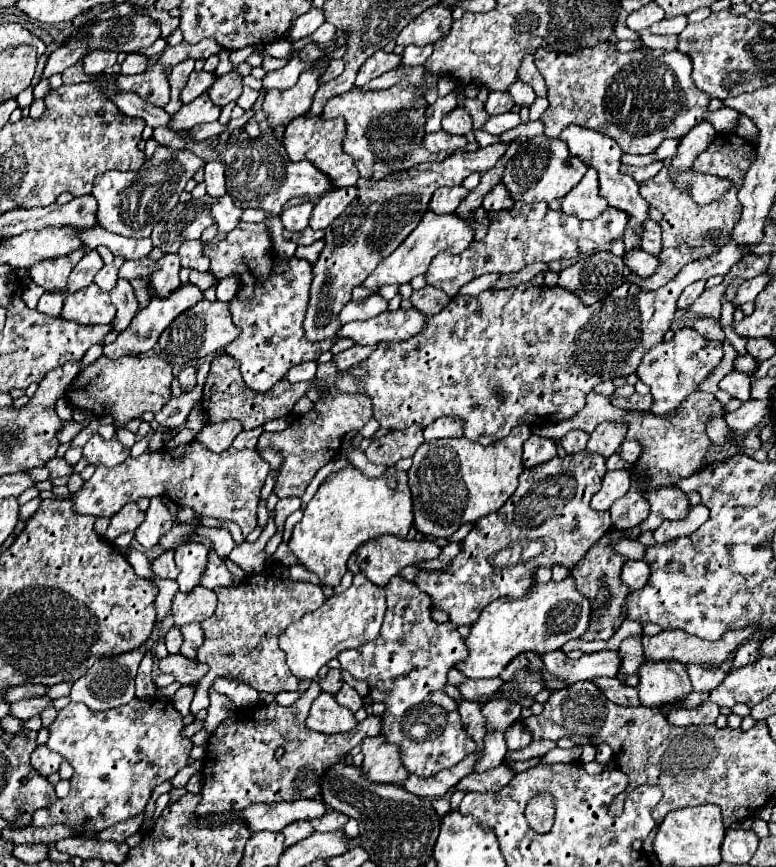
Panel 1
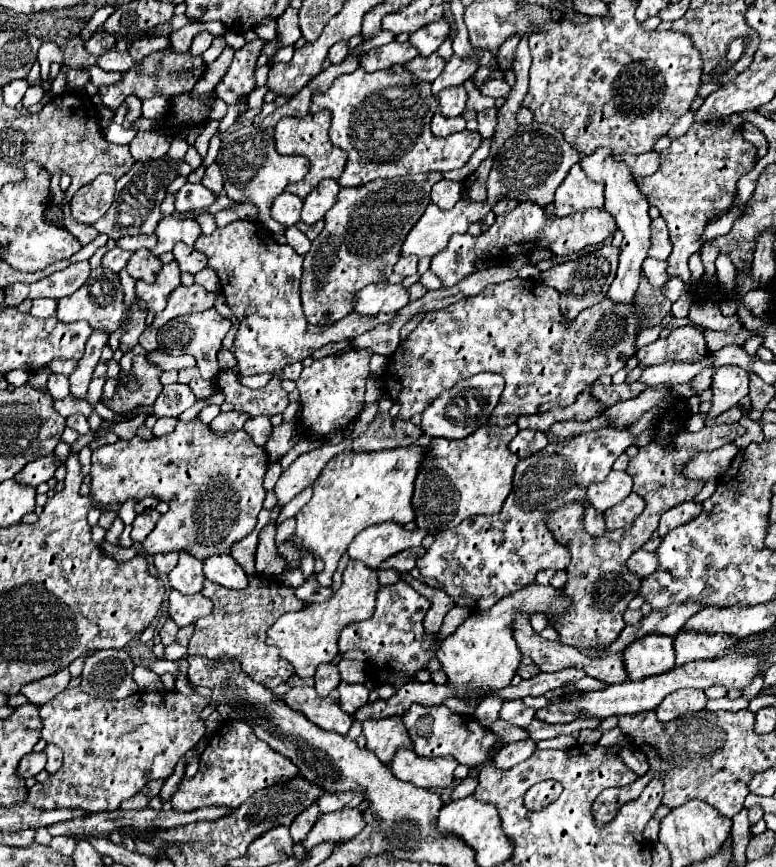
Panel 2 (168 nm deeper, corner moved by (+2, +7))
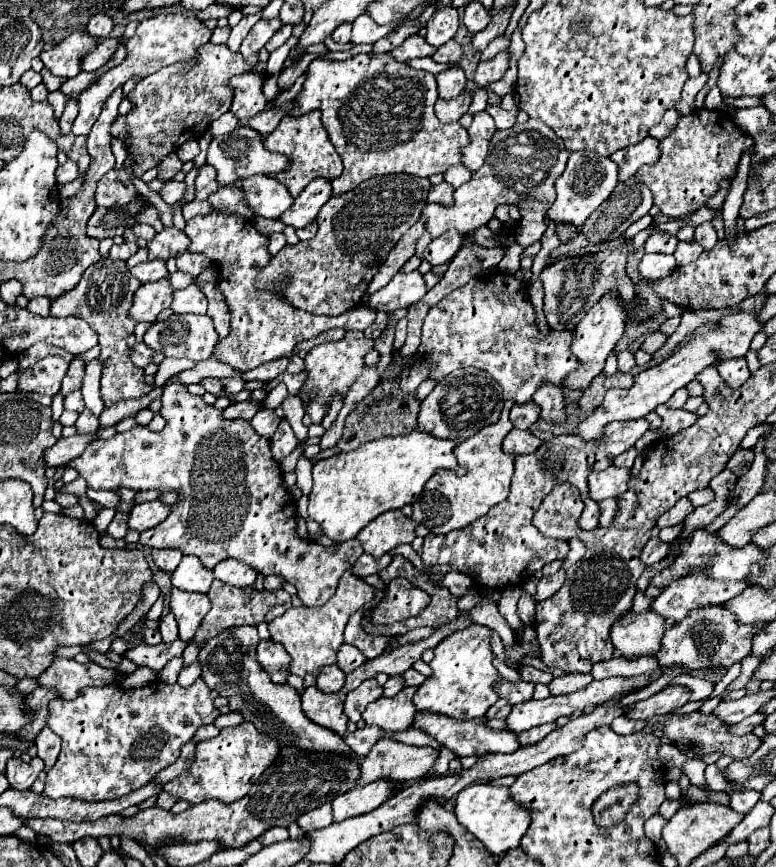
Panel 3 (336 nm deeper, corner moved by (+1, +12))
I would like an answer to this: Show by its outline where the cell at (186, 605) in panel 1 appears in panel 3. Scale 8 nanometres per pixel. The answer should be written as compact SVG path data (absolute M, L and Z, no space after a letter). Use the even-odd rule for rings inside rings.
M175 589L171 591L171 611L175 615L175 621L179 625L179 639L189 643L195 637L195 631L199 629L203 617L211 609L211 601L207 595L201 593L189 593Z

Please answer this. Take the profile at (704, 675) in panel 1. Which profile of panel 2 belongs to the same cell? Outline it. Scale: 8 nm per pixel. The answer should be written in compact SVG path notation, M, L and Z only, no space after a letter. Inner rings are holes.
M678 632L674 638L674 652L676 652L676 666L682 666L692 660L708 660L726 654L734 644L736 638L728 634L706 634L706 632Z

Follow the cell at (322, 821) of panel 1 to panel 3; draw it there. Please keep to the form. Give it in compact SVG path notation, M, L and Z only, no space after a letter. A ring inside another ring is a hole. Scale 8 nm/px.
M379 739L371 751L363 757L361 779L357 785L367 785L377 779L385 781L415 781L421 779L437 759L435 749L431 747L413 747L397 743L393 739Z

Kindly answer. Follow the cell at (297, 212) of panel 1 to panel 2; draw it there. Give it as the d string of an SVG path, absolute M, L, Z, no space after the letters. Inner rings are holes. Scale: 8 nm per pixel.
M282 192L272 204L272 218L282 226L296 224L300 220L300 212L302 212L302 200L290 192Z

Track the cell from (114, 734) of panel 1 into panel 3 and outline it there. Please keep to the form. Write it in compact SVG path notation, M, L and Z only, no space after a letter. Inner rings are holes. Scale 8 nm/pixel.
M197 679L189 687L181 687L177 683L169 685L163 681L155 681L143 689L121 689L121 687L99 687L99 689L83 689L83 693L75 701L53 699L49 705L49 719L47 725L61 737L63 747L59 753L57 763L47 773L45 779L45 797L59 799L59 797L73 797L81 801L105 801L127 795L151 781L161 769L171 765L181 747L195 735L201 725L213 723L221 711L213 705L213 699L219 693L209 689L205 681ZM133 747L157 747L159 755L153 759L133 759Z

